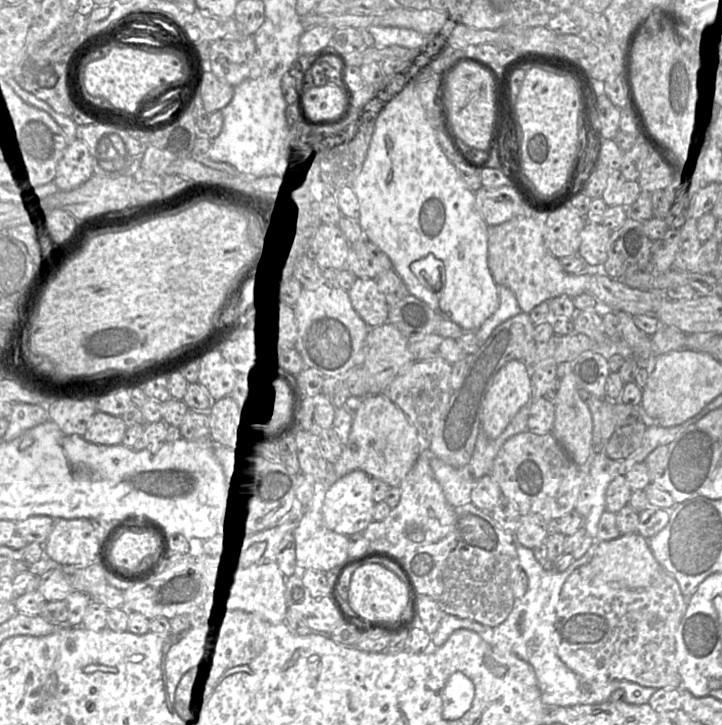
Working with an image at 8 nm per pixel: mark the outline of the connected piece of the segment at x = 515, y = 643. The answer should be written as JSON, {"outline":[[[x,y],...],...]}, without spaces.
{"outline":[[[595,544],[578,560],[564,571],[547,571],[536,560],[533,550],[524,546],[517,546],[520,568],[528,577],[528,588],[525,595],[516,599],[514,606],[504,622],[490,628],[470,619],[462,619],[444,614],[436,632],[432,635],[432,642],[436,648],[442,646],[450,635],[458,629],[468,629],[478,633],[500,652],[511,652],[529,663],[536,675],[541,691],[542,702],[546,707],[573,706],[579,704],[600,704],[609,700],[617,689],[626,693],[626,702],[631,704],[645,704],[652,694],[659,688],[642,686],[636,682],[625,680],[590,680],[569,669],[560,659],[556,645],[553,642],[555,612],[560,598],[561,589],[567,578],[579,567],[589,563],[594,555]]]}

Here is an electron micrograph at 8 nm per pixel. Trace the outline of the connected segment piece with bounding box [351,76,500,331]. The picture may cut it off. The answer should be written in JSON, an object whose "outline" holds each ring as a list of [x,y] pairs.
{"outline":[[[410,76],[406,77],[404,89],[394,99],[384,104],[376,121],[375,131],[362,170],[351,187],[359,202],[359,224],[365,232],[366,238],[389,257],[393,269],[403,280],[409,294],[425,302],[442,317],[458,324],[464,331],[477,331],[497,311],[500,304],[498,284],[493,279],[488,266],[488,225],[477,209],[475,192],[463,181],[456,168],[443,153],[436,138],[436,129],[430,125],[425,116],[417,96],[417,86],[415,87],[415,81]]]}

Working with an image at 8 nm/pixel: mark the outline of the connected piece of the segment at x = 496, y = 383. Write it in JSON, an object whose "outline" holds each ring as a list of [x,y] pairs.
{"outline":[[[520,360],[510,361],[497,373],[486,394],[481,430],[488,438],[497,438],[506,429],[519,410],[525,405],[529,405],[531,400],[531,367]]]}

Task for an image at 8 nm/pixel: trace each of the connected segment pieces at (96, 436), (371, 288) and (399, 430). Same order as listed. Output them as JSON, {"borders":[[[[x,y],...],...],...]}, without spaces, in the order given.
{"borders":[[[[96,411],[82,437],[98,445],[115,445],[121,443],[126,429],[121,416]]],[[[357,278],[348,292],[352,306],[372,329],[389,322],[389,306],[375,279]]],[[[382,393],[361,398],[353,416],[353,423],[346,445],[334,463],[335,477],[341,478],[360,470],[372,479],[384,481],[390,488],[399,487],[413,468],[425,444],[406,414]]]]}

